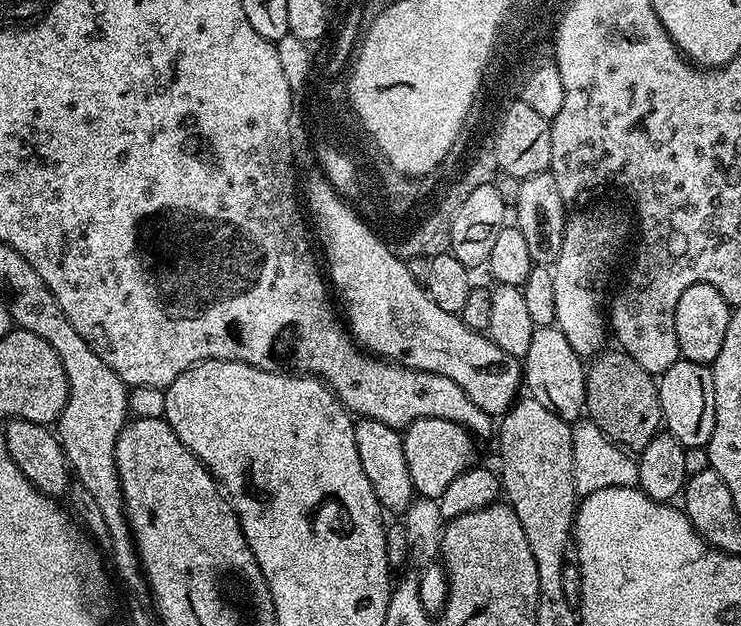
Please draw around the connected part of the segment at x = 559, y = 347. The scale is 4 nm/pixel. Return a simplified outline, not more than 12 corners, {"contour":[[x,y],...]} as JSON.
{"contour":[[555,326],[533,327],[527,391],[558,418],[585,415],[586,364]]}

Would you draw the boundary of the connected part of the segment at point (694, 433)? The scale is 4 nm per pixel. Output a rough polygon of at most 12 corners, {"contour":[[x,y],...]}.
{"contour":[[681,358],[658,383],[663,427],[705,447],[716,421],[711,367]]}

